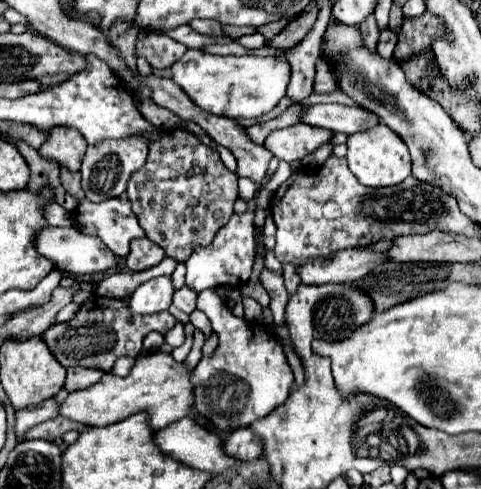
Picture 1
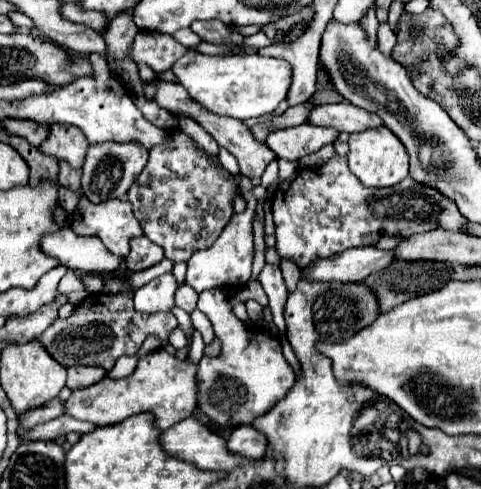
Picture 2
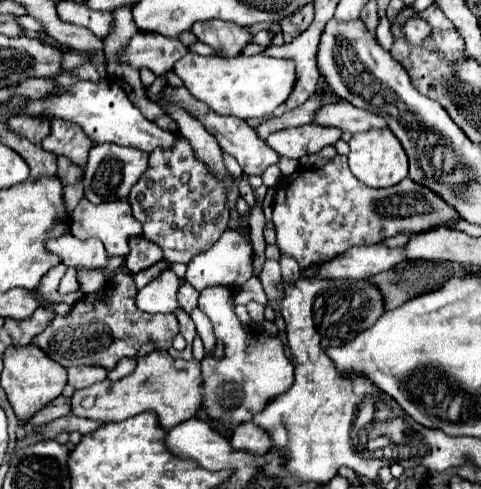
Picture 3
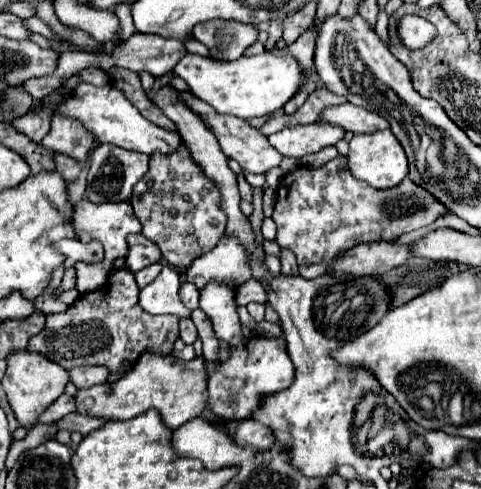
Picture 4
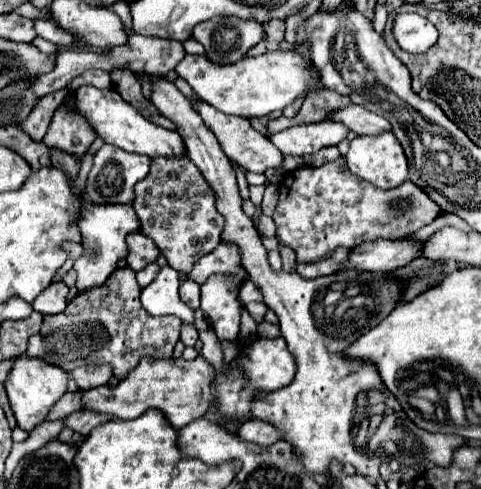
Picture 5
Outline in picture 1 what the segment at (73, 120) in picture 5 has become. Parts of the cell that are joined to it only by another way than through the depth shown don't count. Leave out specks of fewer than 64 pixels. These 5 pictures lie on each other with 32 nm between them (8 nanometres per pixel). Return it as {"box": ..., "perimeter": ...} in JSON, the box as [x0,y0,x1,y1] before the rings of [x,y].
{"box":[38,126,88,172],"perimeter":[[[56,126],[50,130],[48,140],[40,146],[38,152],[76,172],[82,164],[86,148],[88,148],[88,142],[84,140],[84,136],[80,136],[80,132],[76,132],[76,128]]]}

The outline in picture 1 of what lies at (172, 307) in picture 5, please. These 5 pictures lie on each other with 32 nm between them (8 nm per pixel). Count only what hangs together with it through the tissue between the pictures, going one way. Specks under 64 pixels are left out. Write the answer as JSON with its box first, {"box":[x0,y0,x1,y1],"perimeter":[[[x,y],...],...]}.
{"box":[128,276,174,314],"perimeter":[[[158,276],[158,278],[144,282],[142,286],[138,286],[130,294],[128,300],[130,300],[132,312],[154,314],[154,312],[162,312],[162,310],[170,308],[172,294],[174,294],[172,276]]]}

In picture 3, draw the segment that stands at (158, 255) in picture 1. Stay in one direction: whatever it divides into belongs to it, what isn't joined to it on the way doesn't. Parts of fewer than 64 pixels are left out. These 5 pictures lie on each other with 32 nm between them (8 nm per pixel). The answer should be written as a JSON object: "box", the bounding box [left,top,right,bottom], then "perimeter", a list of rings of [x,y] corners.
{"box":[126,236,162,274],"perimeter":[[[132,236],[128,244],[130,244],[130,254],[126,256],[126,266],[132,274],[162,260],[160,248],[150,240],[146,240],[144,236]]]}

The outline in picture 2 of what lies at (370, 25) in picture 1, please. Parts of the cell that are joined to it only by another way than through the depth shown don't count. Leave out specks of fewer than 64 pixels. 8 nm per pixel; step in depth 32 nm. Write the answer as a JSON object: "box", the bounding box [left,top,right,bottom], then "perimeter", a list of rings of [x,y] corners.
{"box":[360,4,378,44],"perimeter":[[[372,4],[370,8],[368,8],[368,12],[364,14],[364,18],[360,20],[360,24],[362,24],[362,28],[368,32],[368,38],[372,40],[372,44],[376,42],[376,30],[378,30],[378,18],[376,18],[376,6]]]}

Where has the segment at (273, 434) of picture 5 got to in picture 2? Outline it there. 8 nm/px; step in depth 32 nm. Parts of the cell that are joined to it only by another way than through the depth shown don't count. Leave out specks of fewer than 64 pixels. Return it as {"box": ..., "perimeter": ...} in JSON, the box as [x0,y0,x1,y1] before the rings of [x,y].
{"box":[228,424,268,458],"perimeter":[[[252,424],[238,426],[230,438],[228,438],[228,448],[236,454],[248,456],[248,458],[262,458],[268,448],[268,440],[262,432],[258,432]]]}

